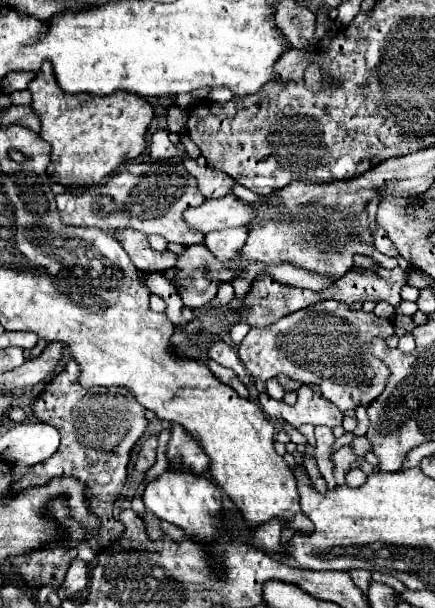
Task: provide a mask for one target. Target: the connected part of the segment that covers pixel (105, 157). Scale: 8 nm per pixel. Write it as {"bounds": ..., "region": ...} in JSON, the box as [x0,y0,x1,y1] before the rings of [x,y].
{"bounds":[28,63,154,187],"region":[[[42,63],[36,79],[28,85],[32,91],[32,109],[42,121],[40,137],[52,145],[52,177],[66,187],[98,185],[114,173],[128,159],[136,159],[146,149],[146,131],[154,117],[154,107],[140,99],[140,95],[128,95],[128,91],[116,91],[116,95],[68,95],[54,79],[52,63]]]}

